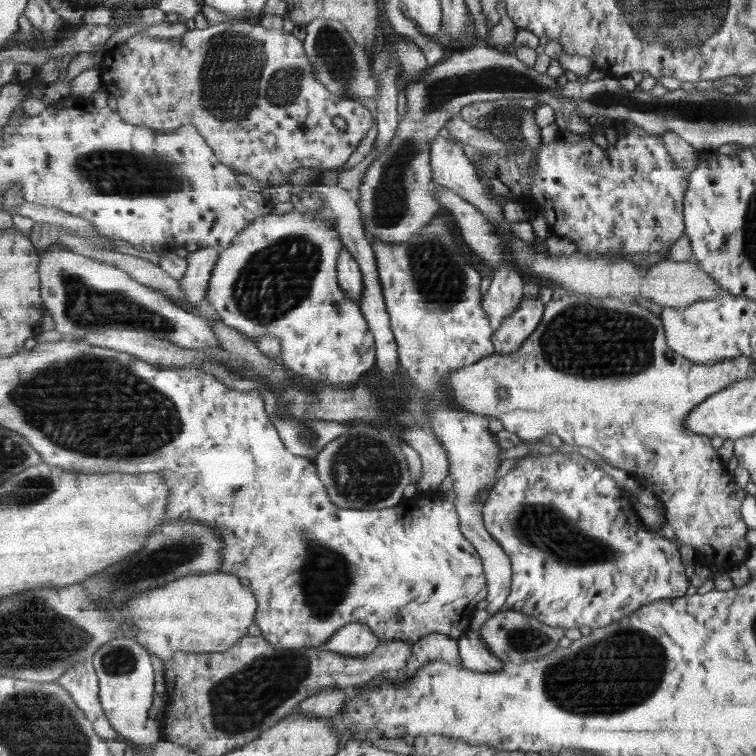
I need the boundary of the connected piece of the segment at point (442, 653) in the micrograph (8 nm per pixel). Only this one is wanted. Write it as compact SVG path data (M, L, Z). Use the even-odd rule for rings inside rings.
M433 634L424 636L412 646L412 655L405 668L407 675L414 675L422 666L436 660L446 660L452 665L462 665L460 644L458 639L443 635Z

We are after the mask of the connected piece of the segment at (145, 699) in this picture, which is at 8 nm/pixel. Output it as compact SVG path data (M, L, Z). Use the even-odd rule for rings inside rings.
M119 636L99 649L93 656L94 668L100 678L100 696L107 718L124 737L135 744L154 745L163 731L152 722L153 698L155 698L155 668L150 651L140 642Z

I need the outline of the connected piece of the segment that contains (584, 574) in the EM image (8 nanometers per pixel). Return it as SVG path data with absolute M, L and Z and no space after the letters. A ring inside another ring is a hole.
M553 453L517 459L513 471L492 487L483 509L486 527L511 557L512 591L504 609L531 615L553 628L588 626L593 631L633 614L646 604L685 596L691 582L681 560L679 543L663 536L660 531L653 534L645 530L633 510L629 510L625 550L623 518L625 498L629 495L627 490L617 485L613 476L579 453Z

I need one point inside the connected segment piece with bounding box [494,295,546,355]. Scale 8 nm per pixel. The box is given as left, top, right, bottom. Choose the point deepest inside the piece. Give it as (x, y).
(518, 327)

